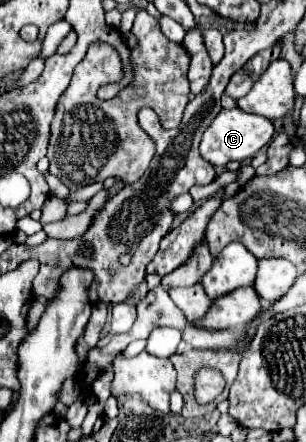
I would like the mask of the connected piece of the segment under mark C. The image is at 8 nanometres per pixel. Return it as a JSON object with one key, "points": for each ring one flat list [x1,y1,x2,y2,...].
{"points":[[239,107,221,109,221,113,213,119,213,123,209,125,209,129,203,133,201,155,211,165,223,165,225,167,229,161,239,161,241,163,245,159,255,157,255,153,271,141,273,133,275,133,273,123,267,117,245,113]]}

